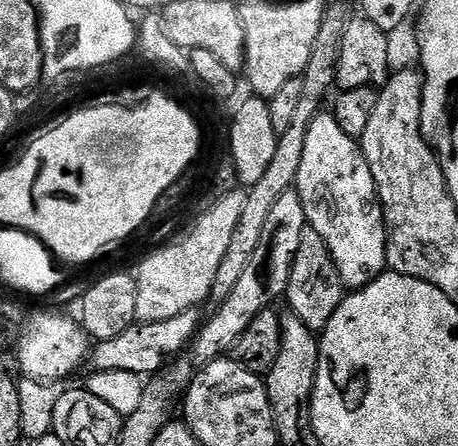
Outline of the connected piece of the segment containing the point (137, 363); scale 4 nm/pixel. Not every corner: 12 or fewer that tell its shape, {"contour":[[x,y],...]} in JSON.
{"contour":[[193,309],[137,322],[90,351],[97,371],[155,376],[202,325]]}

